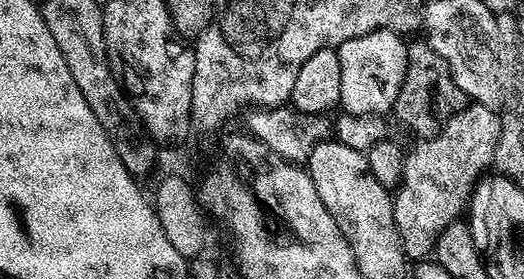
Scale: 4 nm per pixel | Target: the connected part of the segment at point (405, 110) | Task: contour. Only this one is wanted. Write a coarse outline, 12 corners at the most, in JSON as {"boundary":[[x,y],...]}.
{"boundary":[[425,40],[406,47],[392,110],[433,137],[468,98]]}

